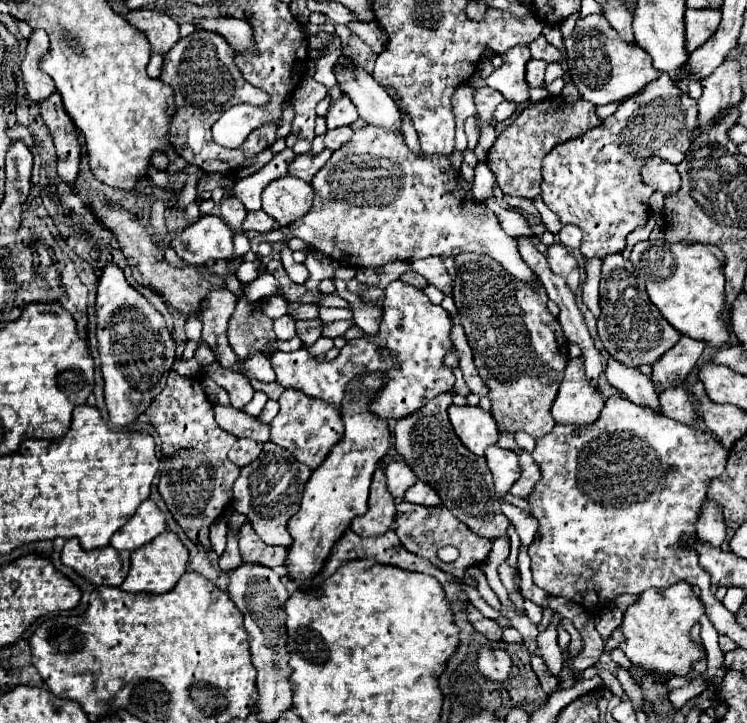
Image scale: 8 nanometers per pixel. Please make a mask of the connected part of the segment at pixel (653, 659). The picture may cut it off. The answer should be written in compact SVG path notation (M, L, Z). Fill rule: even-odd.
M676 583L668 589L648 589L640 595L640 601L628 607L622 629L626 643L620 647L624 655L640 669L650 673L664 673L672 677L688 677L692 665L706 657L704 645L698 645L690 637L690 629L704 615L704 605L694 597L688 583Z

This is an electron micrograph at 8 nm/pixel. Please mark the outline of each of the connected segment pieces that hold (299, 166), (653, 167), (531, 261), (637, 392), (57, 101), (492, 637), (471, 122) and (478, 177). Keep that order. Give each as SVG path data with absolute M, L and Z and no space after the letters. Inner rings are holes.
M324 149L322 153L314 155L314 153L304 153L304 155L296 155L294 161L288 165L288 173L292 177L298 177L302 181L312 181L312 177L322 169L322 165L330 159L330 151Z
M648 157L642 165L642 181L656 191L662 191L664 195L672 195L680 189L680 175L676 171L676 165L660 159L660 157Z
M520 235L520 237L516 237L516 241L518 241L518 251L520 251L522 259L526 261L526 265L528 265L534 273L544 275L544 273L548 271L548 263L546 263L546 257L534 247L532 239L526 237L526 235Z
M610 357L608 369L606 369L606 379L612 387L616 387L628 401L636 405L644 405L652 409L654 413L662 413L658 393L654 389L654 383L650 377L642 375L638 369L626 367L618 363L616 359Z
M52 93L48 99L44 99L40 103L40 115L54 139L54 147L58 155L58 175L70 185L78 177L80 143L78 143L76 127L70 121L68 113L64 111L62 97L58 93Z
M468 605L468 607L470 607L470 609L468 609L470 623L476 627L478 633L482 633L482 635L484 635L488 641L492 641L492 643L504 641L504 639L502 639L502 629L500 629L500 625L498 625L496 621L486 619L476 607L472 607L472 605Z
M470 116L464 124L464 130L468 139L468 149L473 150L479 139L479 131L477 126L477 119L475 116Z
M478 161L476 163L476 167L474 167L474 189L472 189L472 193L474 193L474 197L478 199L478 201L486 201L488 197L492 197L492 187L494 187L494 175L492 175L492 171L488 169L488 165L486 163L482 163L482 161Z

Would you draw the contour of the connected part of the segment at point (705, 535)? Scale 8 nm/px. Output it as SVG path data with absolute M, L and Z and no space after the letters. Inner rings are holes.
M712 499L702 503L702 515L698 517L696 533L704 543L710 543L714 547L720 547L726 537L722 507L718 507L718 503L714 503Z

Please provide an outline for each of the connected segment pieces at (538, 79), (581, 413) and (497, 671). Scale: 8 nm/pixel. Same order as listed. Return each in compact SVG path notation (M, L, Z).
M530 59L526 65L526 83L530 87L542 87L544 85L544 71L546 71L546 61L542 59Z
M582 357L570 359L566 375L560 383L560 391L552 405L552 417L556 423L588 425L594 423L604 407L598 387L590 387L590 379L582 371Z
M482 647L478 653L478 669L484 677L488 677L490 681L502 683L506 679L510 679L510 671L512 671L512 661L508 657L506 651L502 649L488 649Z

